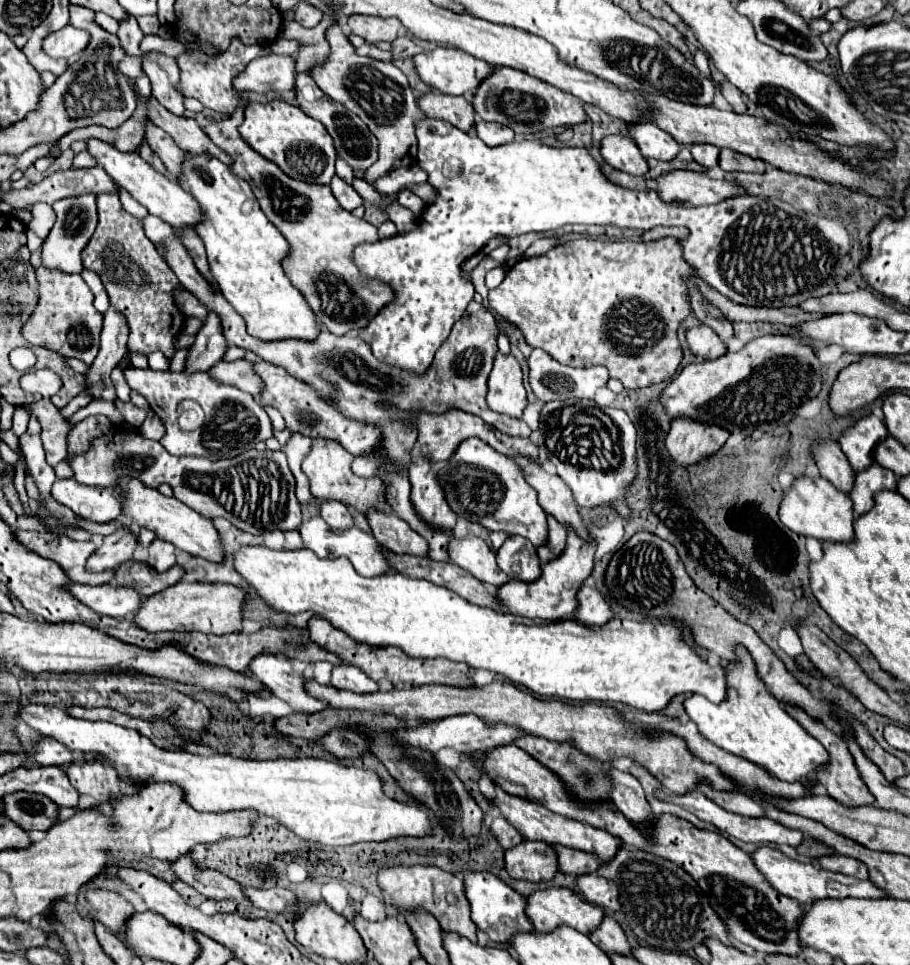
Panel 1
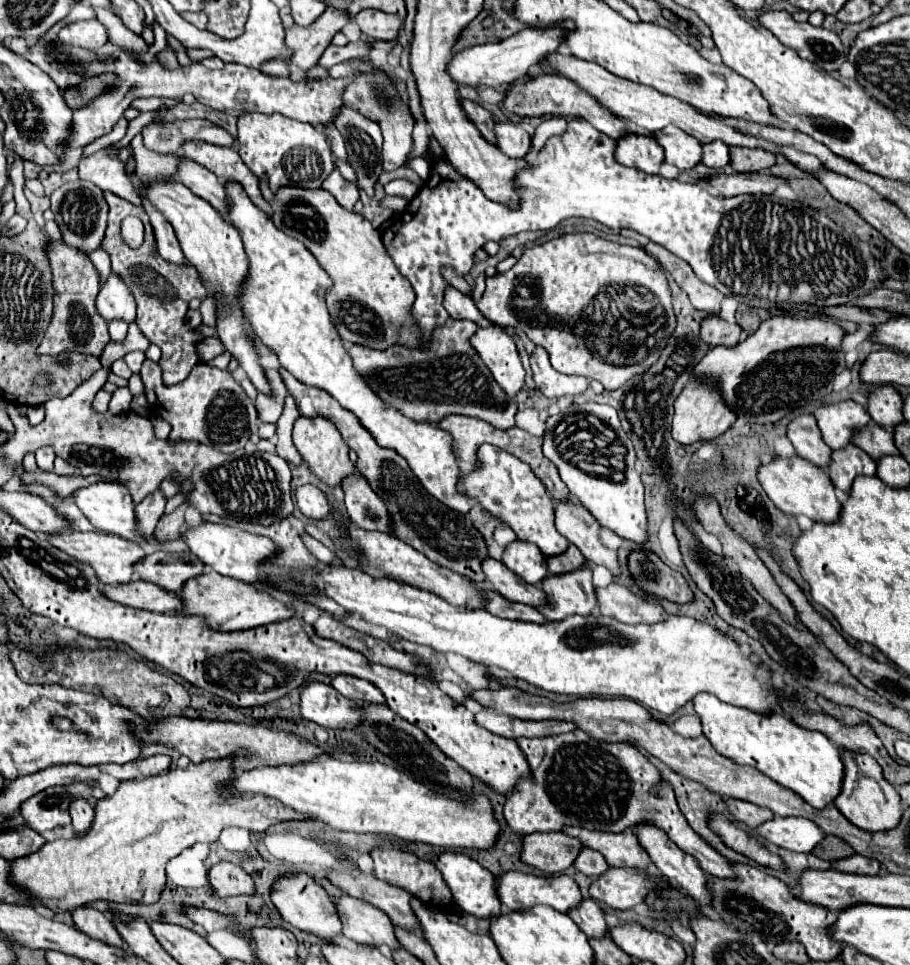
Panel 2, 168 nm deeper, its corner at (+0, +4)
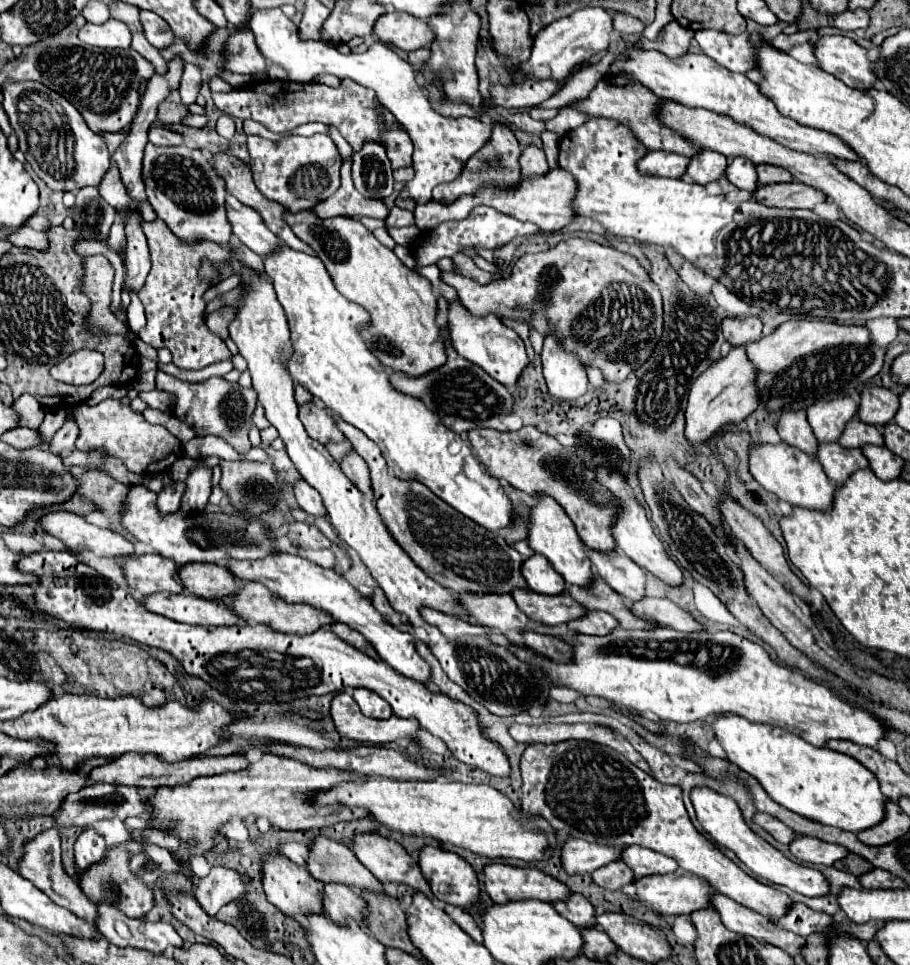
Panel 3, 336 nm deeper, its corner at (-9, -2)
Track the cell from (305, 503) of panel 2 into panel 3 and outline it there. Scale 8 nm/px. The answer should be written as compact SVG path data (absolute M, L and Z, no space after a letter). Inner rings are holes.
M299 481L299 483L295 483L293 489L295 489L297 503L305 513L309 513L313 517L327 517L323 501L319 499L319 493L313 487L307 487L307 483Z

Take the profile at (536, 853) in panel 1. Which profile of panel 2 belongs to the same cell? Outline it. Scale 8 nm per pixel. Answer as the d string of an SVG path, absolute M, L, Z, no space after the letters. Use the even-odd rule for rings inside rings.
M562 831L532 833L524 837L522 861L548 873L562 873L568 869L582 849L582 841Z

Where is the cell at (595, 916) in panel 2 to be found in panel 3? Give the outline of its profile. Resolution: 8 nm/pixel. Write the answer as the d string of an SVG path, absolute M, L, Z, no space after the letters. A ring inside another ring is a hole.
M573 893L567 901L553 903L553 907L565 919L569 919L575 927L579 927L579 929L591 929L591 927L595 927L595 915L597 915L595 907L583 895Z

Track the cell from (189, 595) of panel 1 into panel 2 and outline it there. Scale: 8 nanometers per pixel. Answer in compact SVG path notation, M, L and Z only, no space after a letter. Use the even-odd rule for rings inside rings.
M208 571L206 575L190 579L184 585L180 597L184 601L184 609L180 613L184 613L184 615L202 615L218 631L254 629L254 627L262 627L266 623L290 619L294 615L292 609L288 609L284 603L276 601L268 591L264 591L260 587L254 587L250 583L242 583L234 577L230 579L230 577L218 575L216 571Z

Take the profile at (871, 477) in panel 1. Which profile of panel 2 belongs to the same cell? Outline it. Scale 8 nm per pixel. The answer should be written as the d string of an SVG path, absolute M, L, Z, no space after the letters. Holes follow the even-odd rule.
M850 443L846 445L846 449L832 451L828 475L834 487L848 493L852 487L852 481L858 475L876 475L876 461L868 453L862 453L862 449Z

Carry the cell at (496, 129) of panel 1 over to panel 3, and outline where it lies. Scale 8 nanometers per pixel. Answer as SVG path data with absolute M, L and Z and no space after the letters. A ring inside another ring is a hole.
M533 143L523 147L523 153L519 157L519 165L521 165L523 175L543 175L549 169L543 149L535 147Z

